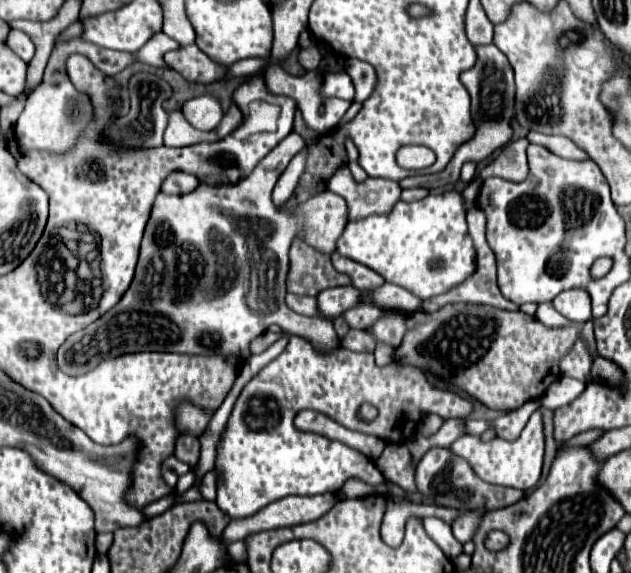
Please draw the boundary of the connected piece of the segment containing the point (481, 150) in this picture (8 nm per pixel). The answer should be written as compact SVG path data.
M488 44L488 46L476 46L476 52L478 52L478 64L472 66L470 70L462 72L460 80L462 84L466 86L470 98L472 98L472 122L476 124L476 132L474 136L464 142L454 158L450 160L450 164L446 166L444 172L440 174L430 174L430 176L412 176L412 178L404 178L400 180L400 186L402 188L416 188L416 186L422 186L422 188L428 188L428 190L434 190L434 188L440 188L444 184L450 184L450 182L456 182L460 178L460 168L464 162L482 162L486 160L496 148L502 148L506 144L506 132L512 132L512 118L514 118L514 92L516 92L516 86L514 86L514 72L512 72L512 66L508 62L508 58L494 46L494 44Z

